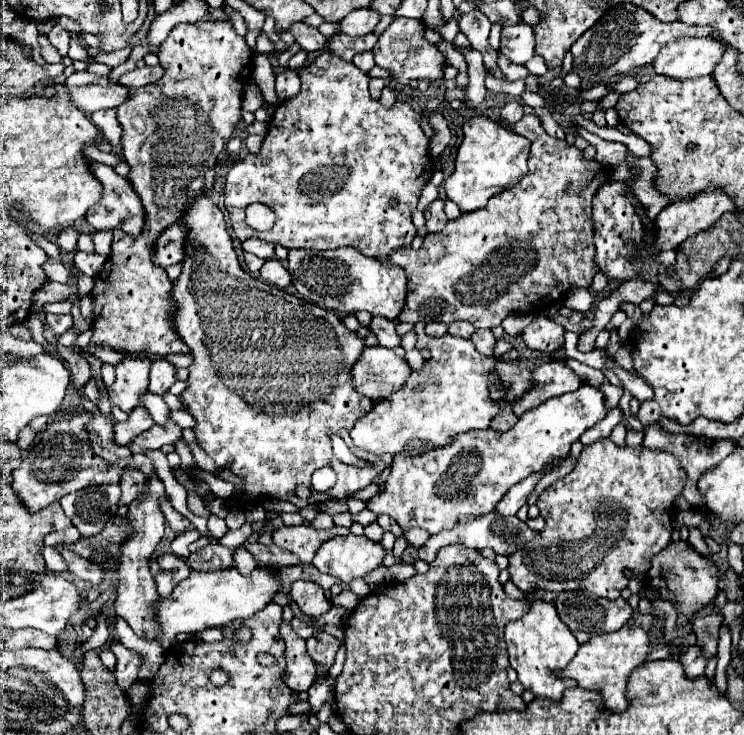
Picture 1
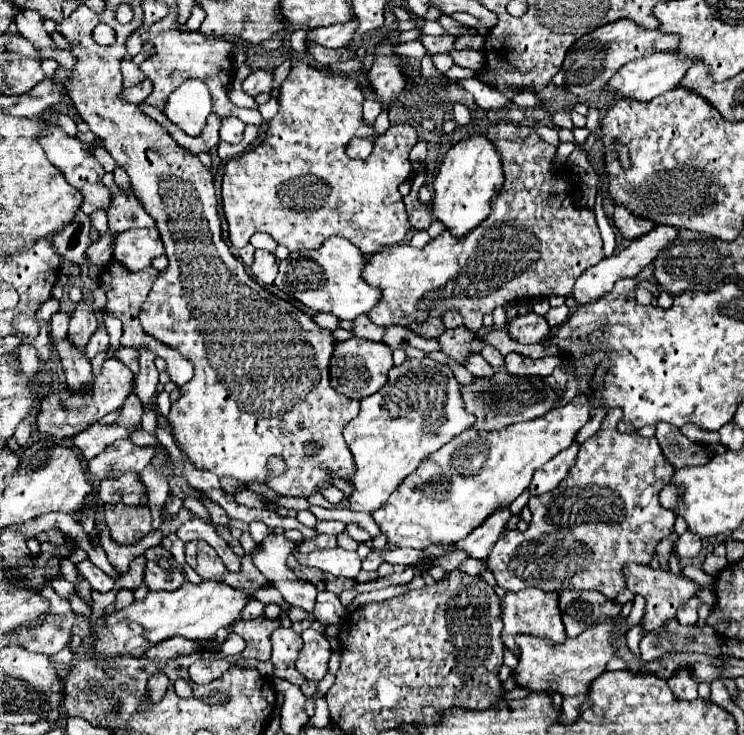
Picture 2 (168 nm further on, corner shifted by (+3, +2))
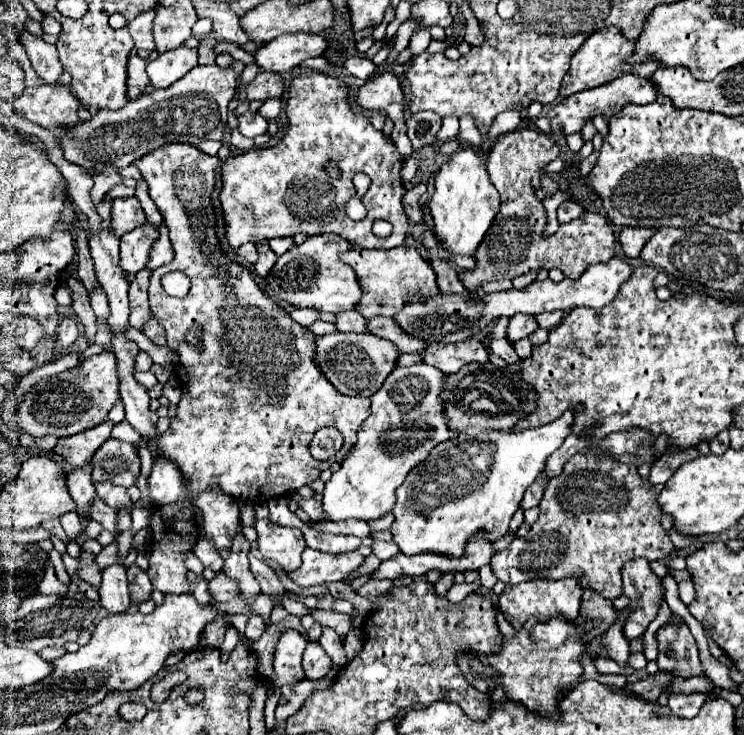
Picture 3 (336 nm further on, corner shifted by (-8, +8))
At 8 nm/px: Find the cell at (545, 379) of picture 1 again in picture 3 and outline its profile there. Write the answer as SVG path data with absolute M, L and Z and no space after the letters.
M468 363L456 375L448 375L442 399L446 403L448 427L470 437L478 435L484 429L512 431L512 427L520 419L524 419L524 415L536 409L536 391L532 391L532 387L524 383L522 375L512 367L498 369L492 363Z

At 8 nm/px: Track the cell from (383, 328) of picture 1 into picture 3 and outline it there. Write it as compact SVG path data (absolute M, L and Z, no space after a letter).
M354 309L354 311L344 311L336 315L336 327L338 331L350 331L350 333L368 333L368 329L364 327L366 319Z

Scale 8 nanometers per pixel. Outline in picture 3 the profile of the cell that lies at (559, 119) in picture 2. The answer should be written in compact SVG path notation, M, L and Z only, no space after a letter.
M624 73L624 75L618 75L616 81L606 83L604 87L596 87L592 91L580 91L576 95L570 95L568 99L562 99L560 103L552 105L542 117L538 117L534 121L534 125L542 133L548 133L548 135L552 135L552 133L570 135L570 133L580 131L586 119L594 119L596 115L614 115L614 113L620 111L622 105L628 105L628 103L646 105L646 103L656 101L656 97L658 97L658 87L652 83L650 77L640 77L640 75Z

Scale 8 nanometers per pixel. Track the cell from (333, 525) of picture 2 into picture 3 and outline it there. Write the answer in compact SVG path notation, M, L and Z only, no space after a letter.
M316 499L300 501L298 505L308 513L308 517L310 517L312 521L320 521L320 519L324 519L324 517L326 517L326 513L324 513L324 509L322 509L322 503L320 503L320 501L316 501Z

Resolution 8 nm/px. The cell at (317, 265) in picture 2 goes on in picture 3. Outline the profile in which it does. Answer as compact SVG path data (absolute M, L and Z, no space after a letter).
M324 233L308 237L302 245L296 245L282 257L278 257L276 267L266 277L266 283L272 295L288 301L294 307L314 307L332 313L356 309L356 303L360 301L362 293L360 283L356 279L356 273L352 273L346 263L340 263L340 255L350 249L352 245L340 235Z

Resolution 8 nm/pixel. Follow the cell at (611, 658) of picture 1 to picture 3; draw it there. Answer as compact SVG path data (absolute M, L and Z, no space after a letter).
M528 619L524 623L524 627L520 631L516 631L516 635L512 639L506 639L504 637L504 645L502 645L502 651L498 655L478 655L480 661L484 665L490 665L498 671L498 679L496 683L502 683L504 685L504 691L506 691L506 697L512 699L512 701L518 701L522 703L526 709L532 709L532 711L538 711L540 715L544 717L550 717L550 719L556 719L556 715L560 713L558 705L560 705L560 699L564 695L570 693L572 689L572 683L578 681L584 673L584 667L582 667L582 655L588 653L588 643L584 643L582 639L584 635L582 633L576 633L576 627L572 623L566 623L564 619L550 619L548 623L540 623L538 619Z

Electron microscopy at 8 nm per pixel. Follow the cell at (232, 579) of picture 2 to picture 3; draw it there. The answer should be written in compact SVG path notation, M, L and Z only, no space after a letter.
M218 571L216 577L208 583L208 591L216 597L216 601L230 601L234 595L238 595L234 579L228 579L228 575L222 575L222 571Z

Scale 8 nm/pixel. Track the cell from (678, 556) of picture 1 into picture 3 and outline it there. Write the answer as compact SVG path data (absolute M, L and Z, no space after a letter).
M632 559L622 567L624 595L630 597L630 617L624 625L628 639L638 639L646 627L656 619L660 605L664 603L662 579L652 573L646 559Z

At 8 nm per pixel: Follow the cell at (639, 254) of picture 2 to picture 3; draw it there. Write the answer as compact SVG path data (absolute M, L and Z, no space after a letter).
M612 257L608 263L592 265L580 279L564 279L560 283L546 281L534 281L526 289L518 291L500 291L486 295L484 299L466 299L460 295L438 295L436 299L410 299L404 309L394 317L396 323L410 335L424 339L426 343L458 343L476 337L486 329L486 325L496 317L512 317L516 313L528 313L538 315L544 311L572 311L574 307L592 307L600 309L608 305L616 291L632 277L632 265L624 257Z

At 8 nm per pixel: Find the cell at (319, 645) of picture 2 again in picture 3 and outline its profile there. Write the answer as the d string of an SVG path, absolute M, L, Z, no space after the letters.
M318 641L308 643L306 651L304 651L304 671L308 679L320 679L324 675L328 675L328 671L332 669L332 659L326 655L326 651L322 649L322 645Z

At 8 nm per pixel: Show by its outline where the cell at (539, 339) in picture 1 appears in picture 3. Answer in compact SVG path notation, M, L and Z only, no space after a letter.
M514 315L510 319L510 325L508 325L508 331L506 331L506 339L510 343L516 343L524 337L528 337L530 333L534 333L538 327L536 327L536 317L532 315Z

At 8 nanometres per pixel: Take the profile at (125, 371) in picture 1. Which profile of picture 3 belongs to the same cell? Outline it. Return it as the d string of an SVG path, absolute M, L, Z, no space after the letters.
M104 351L86 359L78 369L62 371L54 377L42 379L28 393L20 407L14 403L14 395L10 395L2 409L2 419L10 425L12 421L32 437L68 437L92 429L106 421L108 411L120 401L120 377L116 371L116 355L112 351Z

